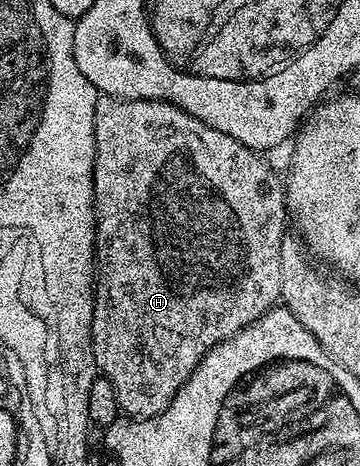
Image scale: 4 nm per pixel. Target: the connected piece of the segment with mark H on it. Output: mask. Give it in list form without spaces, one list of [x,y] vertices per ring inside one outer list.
[[[99,96],[96,103],[96,119],[94,120],[94,138],[96,139],[96,155],[94,156],[94,260],[96,262],[96,288],[94,291],[94,310],[92,311],[92,347],[94,348],[94,361],[98,364],[98,373],[106,377],[112,383],[116,391],[118,408],[127,418],[141,419],[143,417],[155,417],[165,411],[176,399],[180,387],[196,371],[196,367],[204,359],[204,355],[212,347],[224,343],[229,337],[235,337],[244,327],[248,327],[256,319],[260,319],[275,308],[280,301],[280,251],[282,250],[282,238],[288,233],[288,214],[286,211],[286,191],[281,176],[274,174],[274,169],[265,161],[263,154],[257,149],[244,147],[232,135],[224,135],[224,131],[216,131],[208,127],[200,119],[188,115],[180,107],[176,107],[167,101],[126,101],[123,97]]]

